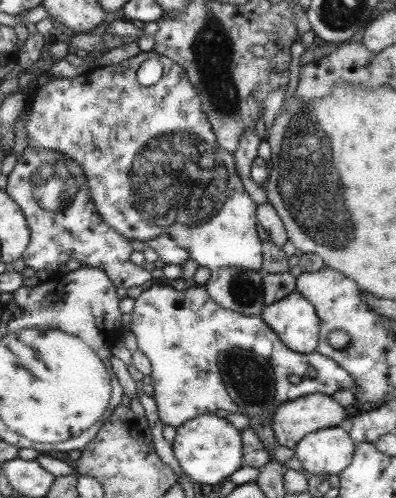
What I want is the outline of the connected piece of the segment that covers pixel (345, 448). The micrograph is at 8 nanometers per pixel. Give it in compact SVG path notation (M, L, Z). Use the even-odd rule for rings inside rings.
M331 427L307 434L292 450L305 475L338 476L350 465L353 448L347 432Z

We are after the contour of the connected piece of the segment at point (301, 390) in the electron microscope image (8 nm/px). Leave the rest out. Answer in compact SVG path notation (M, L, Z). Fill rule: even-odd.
M154 283L148 289L141 291L140 295L134 298L134 305L131 309L131 320L130 320L130 331L133 336L135 336L135 342L137 344L138 351L143 354L143 356L147 357L147 360L150 362L150 384L153 388L153 393L151 398L155 401L156 409L158 412L159 420L165 426L173 426L177 428L177 426L181 426L184 422L190 420L190 418L198 417L202 414L213 413L217 408L221 408L221 410L225 410L228 413L241 412L238 410L238 405L230 398L229 393L225 389L225 382L219 373L219 367L215 368L215 364L211 364L211 352L221 352L221 350L231 350L231 348L241 347L244 349L249 349L250 351L256 352L258 355L261 355L263 358L268 360L268 363L272 366L274 370L274 383L276 384L275 389L275 398L272 407L268 410L268 421L271 420L271 414L273 414L274 410L277 409L277 406L281 405L282 402L285 401L293 401L294 398L303 397L306 394L315 394L321 393L325 395L332 395L333 393L337 393L338 390L350 390L355 393L356 382L354 378L346 371L343 370L343 367L340 367L334 359L327 358L326 355L319 354L316 350L310 352L309 354L299 354L298 351L293 351L289 347L285 345L278 338L278 335L274 334L274 331L270 329L270 326L267 326L265 322L262 321L260 315L247 315L241 314L238 311L227 310L225 307L221 307L218 303L215 303L213 299L209 297L206 293L205 286L196 284L196 283L187 283L187 287L185 292L175 292L175 289L170 286L169 283ZM307 368L313 368L315 372L315 377L312 379L304 376L304 372L306 373Z

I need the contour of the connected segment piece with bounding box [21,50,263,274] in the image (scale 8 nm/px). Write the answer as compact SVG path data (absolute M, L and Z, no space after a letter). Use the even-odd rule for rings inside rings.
M152 50L140 51L133 57L120 63L100 66L94 70L83 72L83 74L76 77L57 77L52 81L48 81L48 84L41 86L41 88L29 92L29 101L27 101L25 110L26 112L21 116L21 119L26 119L26 114L27 112L29 113L24 128L27 132L28 147L35 147L40 151L43 149L59 151L76 160L86 172L92 197L97 203L98 211L119 234L131 241L138 240L142 243L159 236L170 237L177 245L186 248L189 259L194 260L198 266L203 266L203 268L207 268L210 271L220 269L221 267L239 267L256 270L263 274L261 241L255 231L257 204L250 198L250 195L246 193L246 189L242 186L233 154L223 150L216 143L211 125L203 111L201 111L198 94L194 90L193 85L189 86L189 79L186 77L184 67L179 66L173 59L161 56ZM151 57L157 58L161 62L162 75L155 85L139 85L135 79L135 72L137 72L137 68L139 68L139 64L143 60Z

